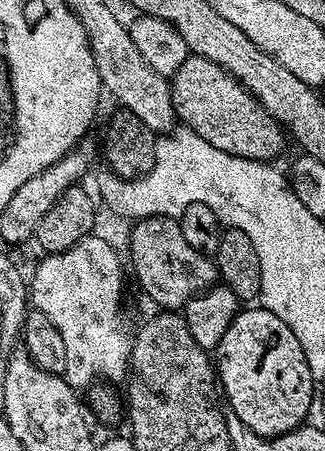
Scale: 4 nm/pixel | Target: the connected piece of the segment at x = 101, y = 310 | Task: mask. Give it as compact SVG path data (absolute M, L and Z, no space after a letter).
M92 232L87 237L77 240L77 244L73 244L73 248L69 248L65 252L57 252L56 254L47 254L39 262L39 267L35 270L35 279L30 279L29 282L29 302L32 307L41 312L45 312L45 316L49 316L50 322L53 323L53 328L57 328L57 332L61 332L61 341L65 344L65 360L67 368L65 377L70 386L82 388L90 384L94 378L113 378L119 379L123 377L129 370L129 330L127 334L127 326L123 323L123 310L119 307L119 301L123 298L123 266L125 270L125 262L119 259L119 254L106 242L103 238L98 238L98 233Z

